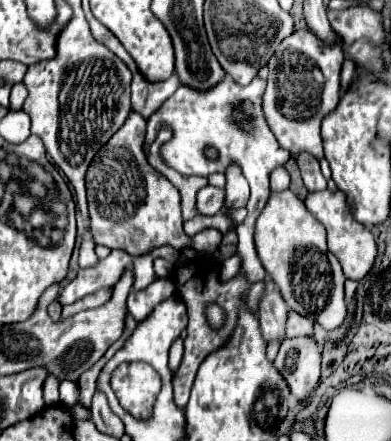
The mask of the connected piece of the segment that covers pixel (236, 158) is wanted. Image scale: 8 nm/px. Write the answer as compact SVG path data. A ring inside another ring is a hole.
M224 76L222 82L218 82L214 88L208 88L208 90L194 90L182 84L174 92L174 96L170 96L166 104L162 104L162 108L158 108L158 112L154 112L154 116L150 116L146 121L144 143L144 152L148 152L160 124L168 124L174 130L174 138L166 146L162 146L162 156L164 156L164 162L176 172L184 176L210 176L214 172L226 172L228 164L240 166L244 178L250 184L250 200L246 206L248 216L238 228L236 254L242 256L242 274L246 274L250 282L258 282L266 278L266 272L254 250L252 234L254 234L254 222L270 196L268 176L274 168L284 166L290 160L290 152L280 148L274 132L266 122L266 116L262 110L264 88L266 88L266 80L262 80L260 76L256 76L246 86L240 86L234 80L230 80L230 76ZM212 144L220 154L216 162L206 160L202 154L202 150Z

